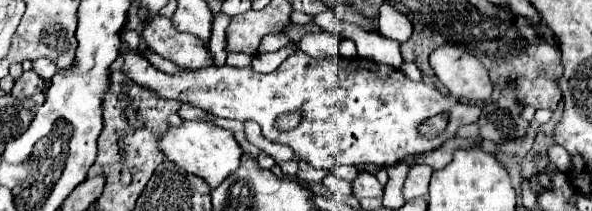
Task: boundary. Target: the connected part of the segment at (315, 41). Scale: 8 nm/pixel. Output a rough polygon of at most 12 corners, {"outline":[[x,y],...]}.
{"outline":[[323,29],[307,33],[299,47],[311,57],[337,57],[337,37]]}

